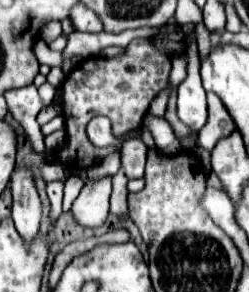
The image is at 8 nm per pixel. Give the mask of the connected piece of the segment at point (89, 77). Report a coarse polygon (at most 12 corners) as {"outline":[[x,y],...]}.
{"outline":[[135,38],[87,58],[63,84],[63,164],[99,164],[115,146],[87,138],[93,116],[113,136],[139,130],[169,84],[171,60]]}

